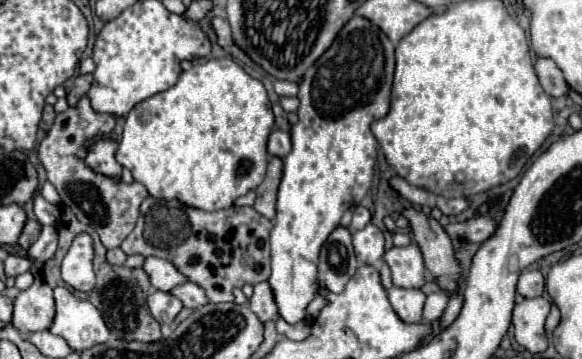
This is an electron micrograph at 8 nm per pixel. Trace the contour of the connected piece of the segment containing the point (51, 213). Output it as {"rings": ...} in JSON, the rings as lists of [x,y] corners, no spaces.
{"rings":[[[39,191],[35,193],[35,207],[33,209],[35,209],[35,215],[37,215],[41,225],[55,225],[59,221],[59,213],[61,213],[59,207],[45,201]]]}

